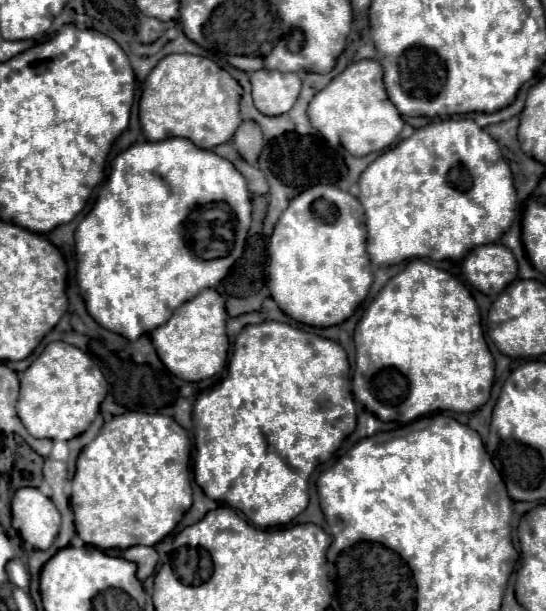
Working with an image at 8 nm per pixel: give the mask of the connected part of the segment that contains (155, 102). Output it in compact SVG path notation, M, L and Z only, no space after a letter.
M169 54L151 70L143 84L143 94L139 100L139 120L143 126L143 134L147 140L165 140L173 136L189 138L195 146L211 150L217 144L229 142L235 134L235 130L241 124L239 116L239 100L241 100L243 88L239 82L221 66L217 66L213 60L195 56L195 54Z

